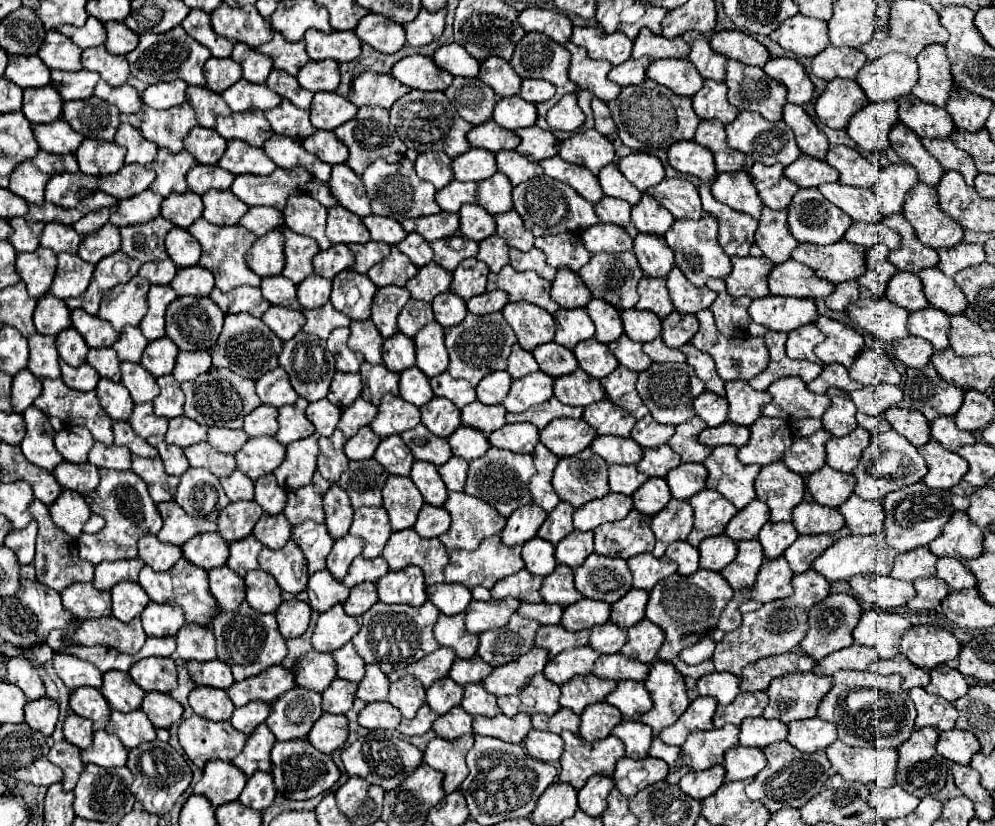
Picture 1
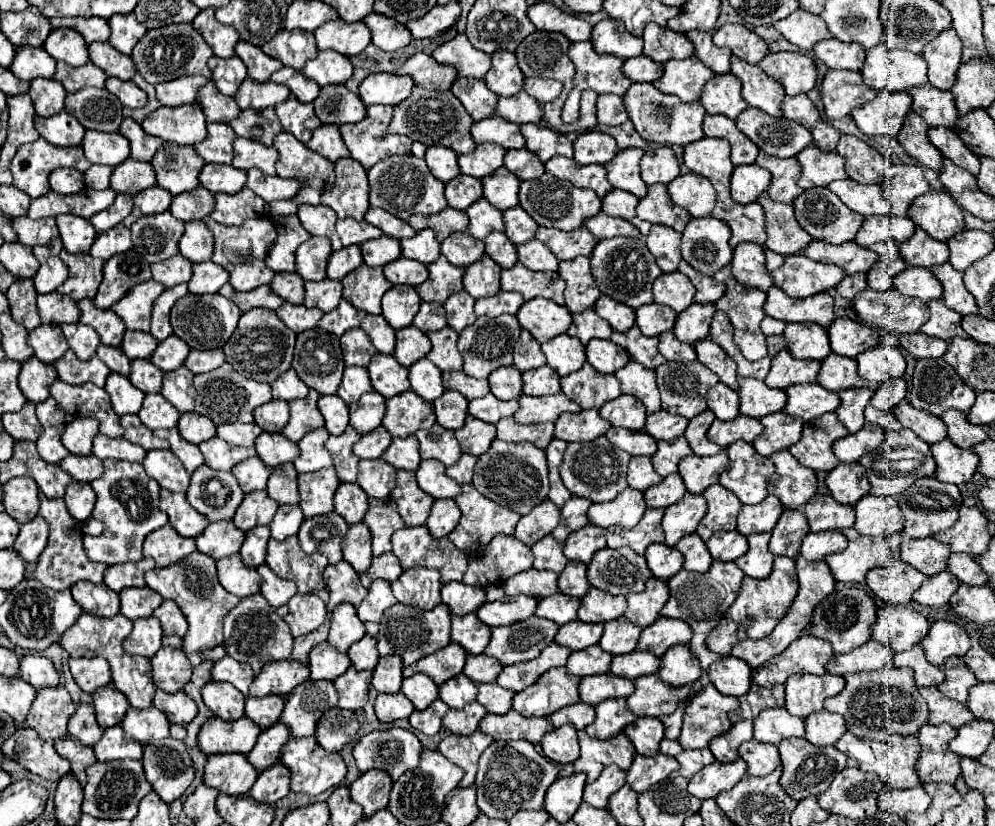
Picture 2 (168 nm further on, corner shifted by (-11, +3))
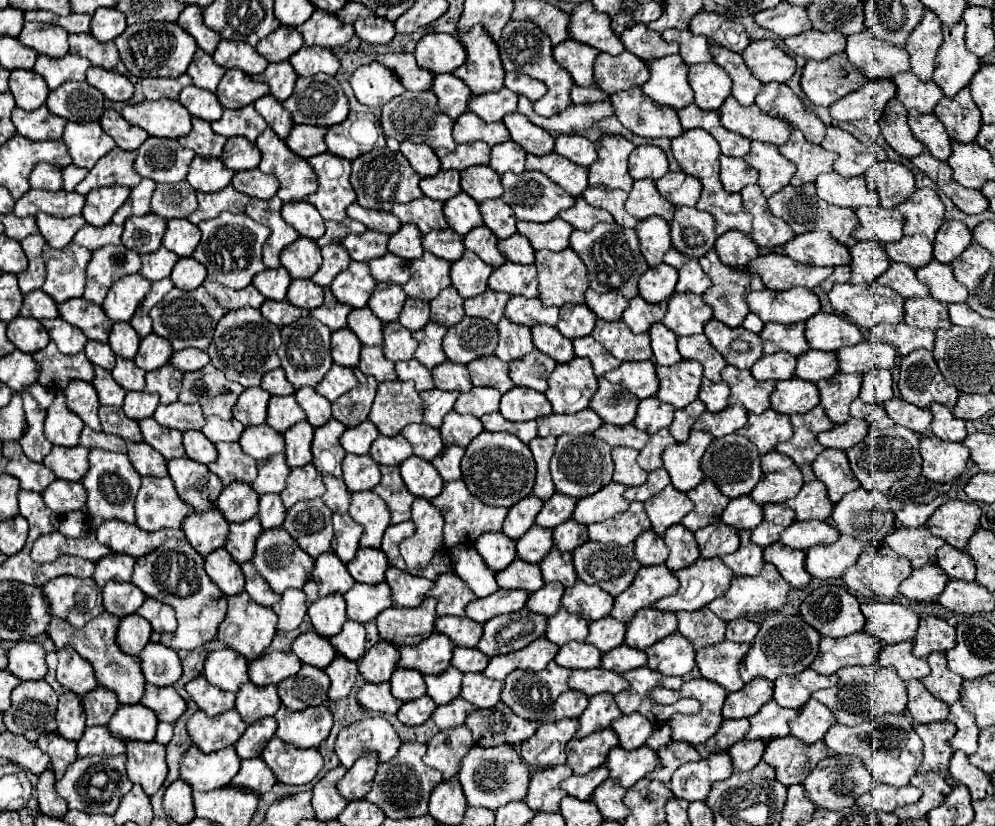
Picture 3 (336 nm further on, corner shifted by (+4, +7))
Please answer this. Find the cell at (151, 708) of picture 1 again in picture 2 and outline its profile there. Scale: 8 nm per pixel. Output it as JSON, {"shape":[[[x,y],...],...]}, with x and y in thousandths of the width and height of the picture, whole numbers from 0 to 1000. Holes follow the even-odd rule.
{"shape":[[[156,835],[154,855],[158,860],[162,860],[172,877],[184,877],[186,879],[198,864],[198,852],[194,850],[194,845],[188,845],[186,838],[168,840],[164,835]]]}

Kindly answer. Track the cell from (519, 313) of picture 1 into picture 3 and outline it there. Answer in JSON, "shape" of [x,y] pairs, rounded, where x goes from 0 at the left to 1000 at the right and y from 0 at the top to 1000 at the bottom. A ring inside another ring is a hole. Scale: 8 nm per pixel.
{"shape":[[[515,358],[509,368],[507,383],[517,392],[527,395],[539,395],[539,392],[551,392],[559,395],[561,390],[561,373],[549,373],[541,361],[527,361],[527,358]]]}

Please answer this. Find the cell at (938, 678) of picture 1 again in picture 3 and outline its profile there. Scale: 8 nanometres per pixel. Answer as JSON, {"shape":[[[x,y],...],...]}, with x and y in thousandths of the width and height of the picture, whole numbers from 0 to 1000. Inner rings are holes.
{"shape":[[[937,789],[933,794],[933,804],[935,804],[937,814],[931,821],[927,821],[933,838],[951,852],[961,850],[965,845],[967,821],[963,816],[955,814],[955,809],[951,804],[951,792],[949,789]]]}

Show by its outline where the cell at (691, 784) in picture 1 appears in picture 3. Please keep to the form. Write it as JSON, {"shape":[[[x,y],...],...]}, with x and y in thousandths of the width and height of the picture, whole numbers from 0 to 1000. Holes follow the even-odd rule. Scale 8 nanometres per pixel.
{"shape":[[[730,910],[716,913],[710,920],[683,927],[673,944],[673,956],[679,966],[691,971],[710,969],[716,947],[730,944],[736,937],[736,918]]]}

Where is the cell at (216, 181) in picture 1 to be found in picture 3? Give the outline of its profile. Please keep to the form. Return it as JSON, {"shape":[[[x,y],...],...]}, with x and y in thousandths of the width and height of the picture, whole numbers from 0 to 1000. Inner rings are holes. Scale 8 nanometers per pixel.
{"shape":[[[197,189],[191,199],[187,218],[199,232],[217,232],[231,223],[235,208],[229,206],[221,191],[203,191]]]}

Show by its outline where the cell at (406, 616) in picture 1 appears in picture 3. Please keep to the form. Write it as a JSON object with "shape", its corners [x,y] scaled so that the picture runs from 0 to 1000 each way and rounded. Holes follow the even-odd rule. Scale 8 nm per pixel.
{"shape":[[[428,724],[418,736],[394,734],[386,738],[380,751],[382,772],[394,777],[396,782],[418,782],[436,765],[438,751],[438,724]]]}

